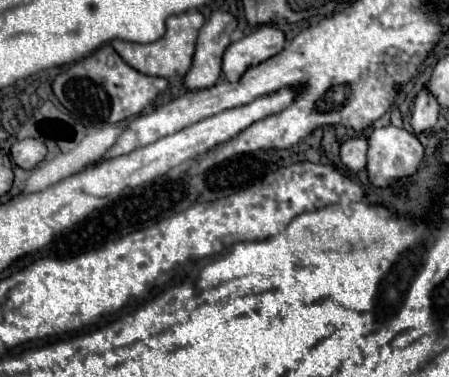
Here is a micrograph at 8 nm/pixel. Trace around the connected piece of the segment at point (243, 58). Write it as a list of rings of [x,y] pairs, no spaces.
[[[262,25],[240,41],[230,43],[222,57],[222,73],[228,81],[238,81],[248,67],[270,59],[272,55],[280,53],[282,47],[284,33],[270,25]]]

